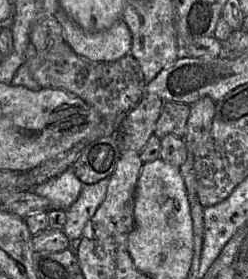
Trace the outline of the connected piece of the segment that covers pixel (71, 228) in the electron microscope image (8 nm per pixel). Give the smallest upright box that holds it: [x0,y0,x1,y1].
[62,177,109,241]

